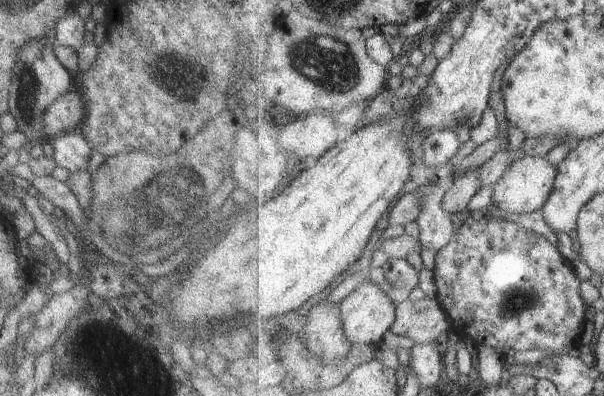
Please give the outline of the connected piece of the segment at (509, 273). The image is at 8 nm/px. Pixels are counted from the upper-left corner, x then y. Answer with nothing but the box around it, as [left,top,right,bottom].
[433,212,588,356]

